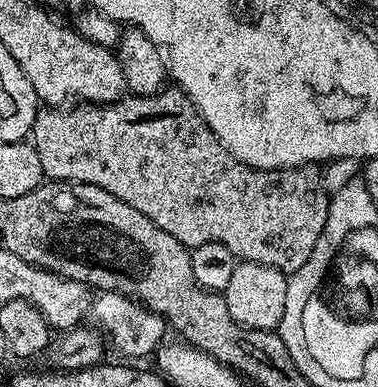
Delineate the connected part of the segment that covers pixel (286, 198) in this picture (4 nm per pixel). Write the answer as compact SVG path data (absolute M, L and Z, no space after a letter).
M163 88L157 94L143 94L140 96L122 96L117 101L108 104L77 104L72 108L41 108L38 109L37 119L31 131L31 145L39 156L42 175L46 179L55 182L82 182L103 188L111 192L111 196L119 196L123 204L131 204L135 212L143 212L151 224L163 228L175 236L184 246L190 248L208 242L223 244L233 253L233 257L242 262L254 262L255 264L267 264L271 268L283 271L286 276L302 268L307 258L311 256L312 249L323 232L327 223L327 214L330 195L321 187L321 174L316 165L294 166L291 170L256 170L247 164L243 164L238 158L232 158L223 148L223 144L207 128L203 116L194 108L192 100L180 88Z

